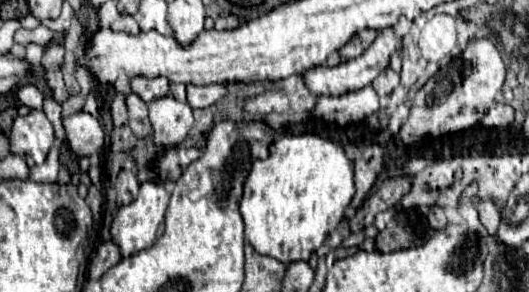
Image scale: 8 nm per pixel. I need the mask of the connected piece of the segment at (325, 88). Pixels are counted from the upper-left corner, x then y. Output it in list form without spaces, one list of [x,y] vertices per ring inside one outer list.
[[[387,28],[383,30],[377,40],[359,56],[359,58],[353,58],[353,60],[345,60],[341,62],[339,66],[335,68],[329,68],[329,66],[315,66],[315,68],[309,68],[305,74],[303,74],[303,82],[307,86],[307,90],[313,94],[313,96],[341,96],[345,92],[353,92],[353,90],[359,90],[363,86],[369,86],[373,82],[373,78],[383,72],[387,66],[389,66],[389,56],[395,52],[395,50],[401,50],[401,42],[395,38],[393,30]]]

